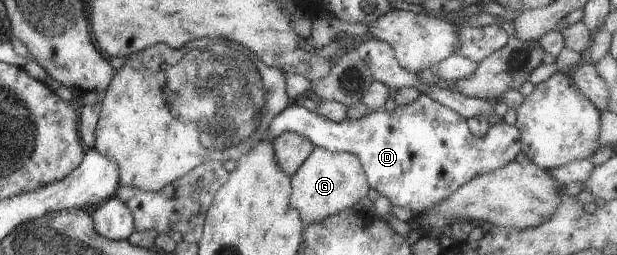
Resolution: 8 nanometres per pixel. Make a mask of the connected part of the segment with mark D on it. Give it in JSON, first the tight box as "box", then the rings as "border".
{"box":[266,94,522,216],"border":[[[421,94],[409,104],[395,105],[393,110],[381,109],[367,113],[358,119],[343,119],[339,122],[331,122],[298,104],[291,104],[273,119],[266,130],[266,136],[273,140],[278,134],[287,131],[307,137],[315,147],[358,156],[362,162],[362,169],[366,170],[370,187],[376,190],[379,196],[387,198],[392,205],[409,208],[413,216],[445,201],[459,186],[465,185],[476,175],[489,173],[511,162],[522,147],[519,130],[515,128],[515,125],[509,125],[501,120],[490,124],[487,132],[476,137],[469,129],[466,118],[453,109],[431,100],[427,95]]]}

